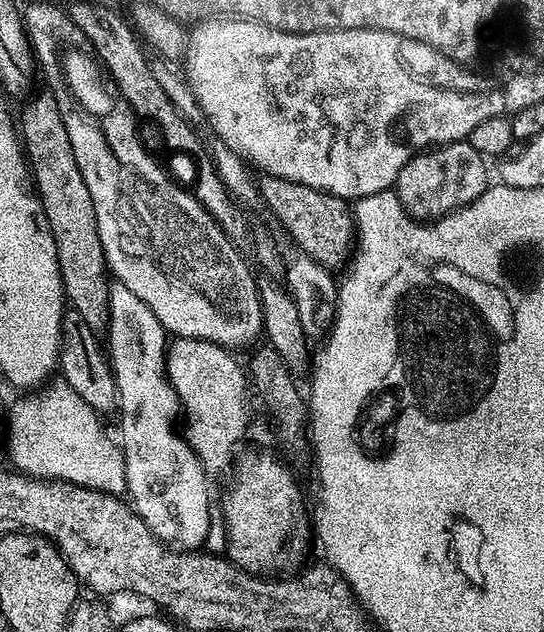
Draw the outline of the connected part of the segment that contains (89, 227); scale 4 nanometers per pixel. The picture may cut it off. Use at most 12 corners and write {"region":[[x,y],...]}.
{"region":[[49,91],[20,135],[69,307],[105,333],[112,283],[88,182]]}

